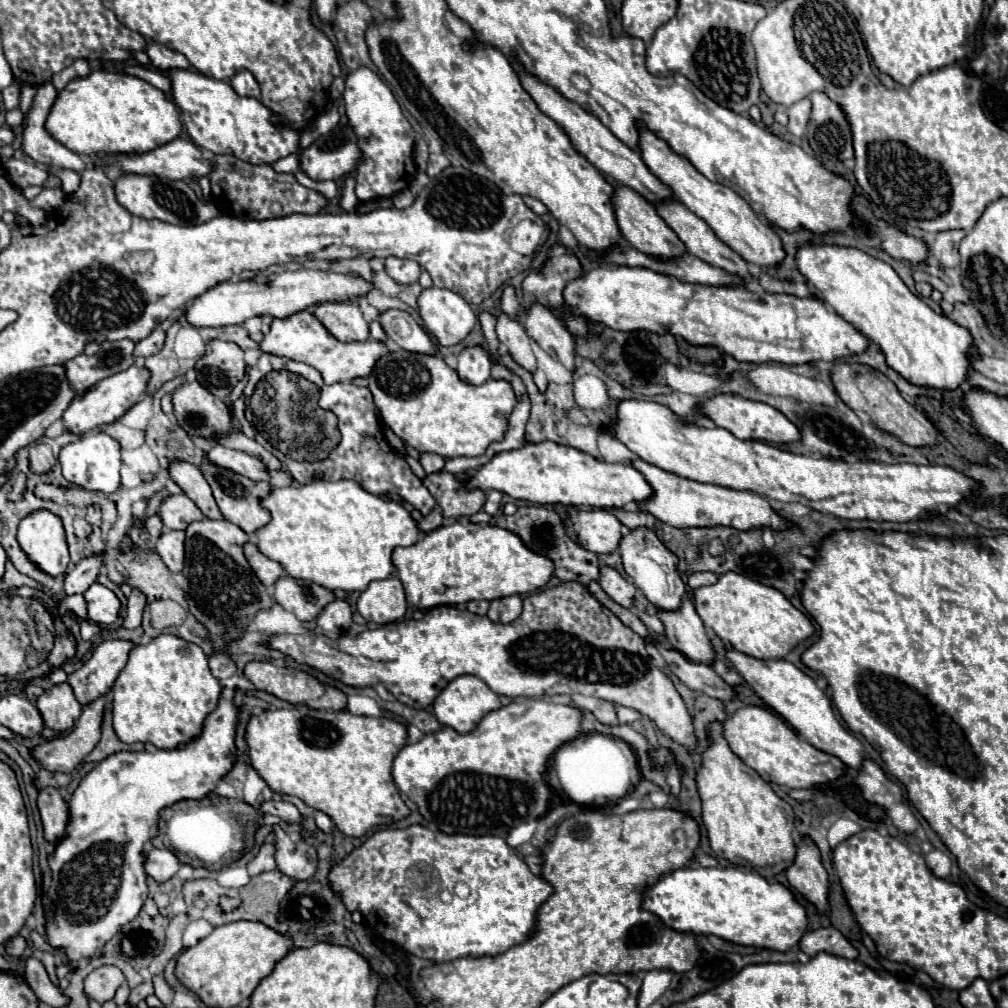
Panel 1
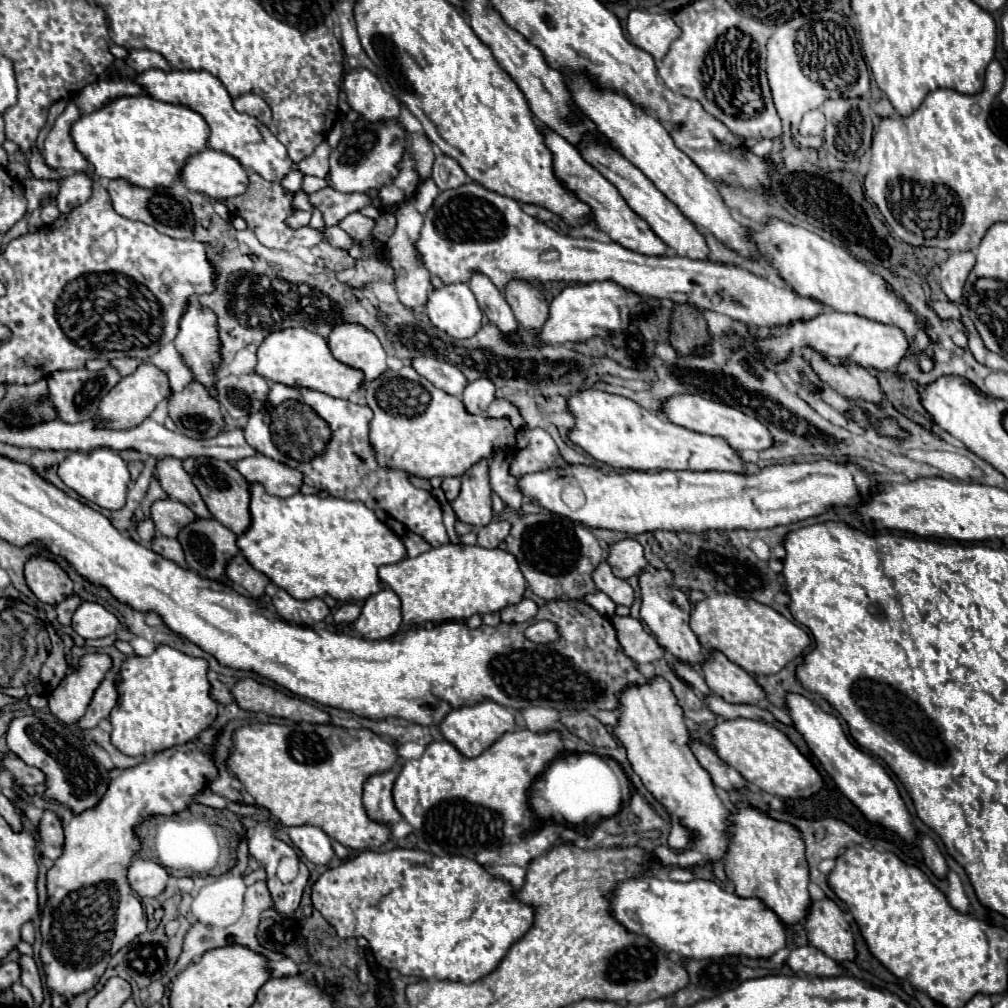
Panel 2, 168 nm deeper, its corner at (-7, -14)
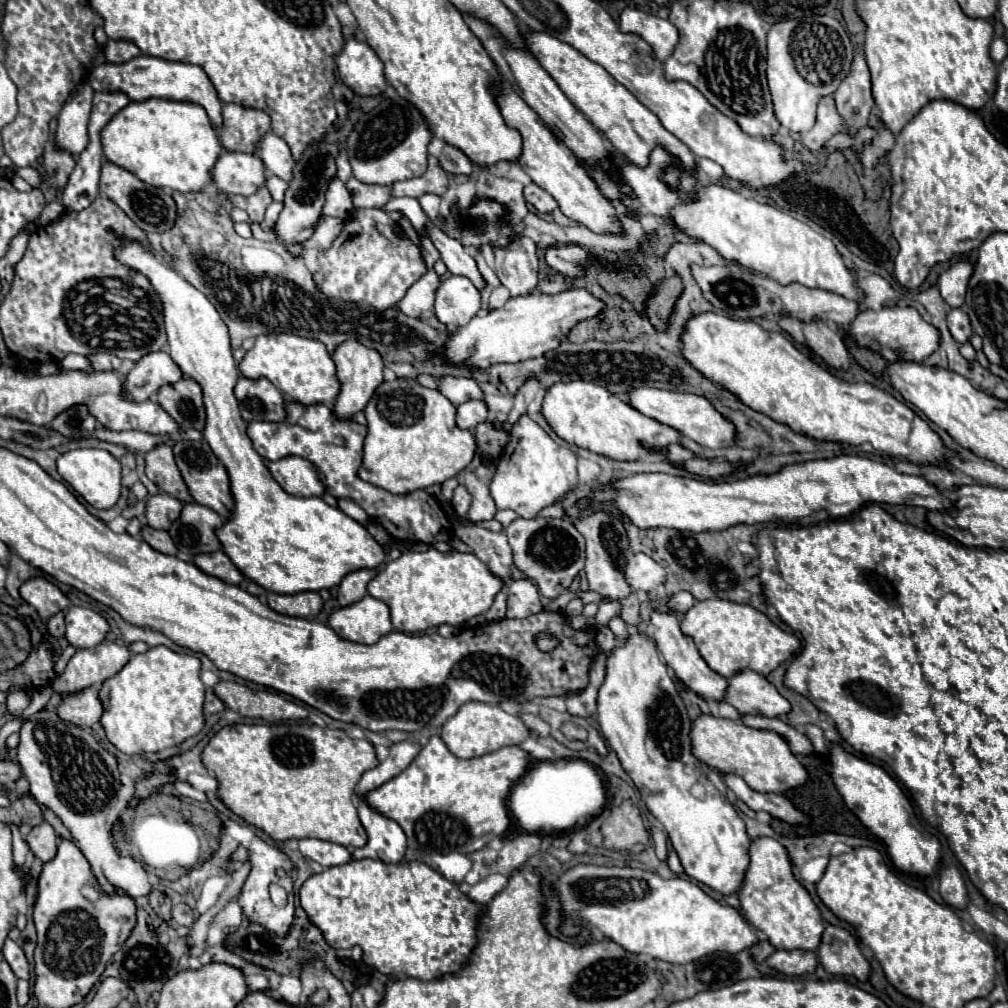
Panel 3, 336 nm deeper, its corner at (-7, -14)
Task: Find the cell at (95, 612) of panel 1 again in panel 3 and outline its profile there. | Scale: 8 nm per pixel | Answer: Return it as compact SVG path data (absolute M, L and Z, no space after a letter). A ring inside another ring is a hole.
M72 606L66 612L66 640L74 648L94 648L108 632L108 622L94 610Z

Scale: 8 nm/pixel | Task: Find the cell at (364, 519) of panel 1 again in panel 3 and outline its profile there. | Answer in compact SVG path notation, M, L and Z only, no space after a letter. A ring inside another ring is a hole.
M126 240L120 248L116 248L116 260L140 274L144 274L152 288L156 290L160 302L162 302L162 314L164 314L164 326L168 334L168 346L172 360L182 368L184 376L194 378L202 392L204 392L204 406L206 406L206 426L204 426L204 438L208 440L212 452L218 456L218 460L226 466L230 476L230 490L234 498L234 508L230 518L224 522L222 528L216 530L216 536L222 544L222 550L228 554L228 558L234 562L234 566L252 582L258 586L276 592L276 594L298 594L306 590L322 590L338 586L338 582L360 568L380 568L386 554L382 546L362 528L356 520L346 516L342 510L328 506L322 498L302 498L302 496L290 496L286 494L278 482L272 478L270 470L266 468L264 458L252 448L250 438L246 436L246 422L240 416L238 400L234 396L234 386L238 380L238 366L232 358L230 338L226 324L222 322L218 310L212 306L212 302L196 290L190 282L186 282L172 266L168 266L164 260L160 260L150 246L144 246L140 242Z

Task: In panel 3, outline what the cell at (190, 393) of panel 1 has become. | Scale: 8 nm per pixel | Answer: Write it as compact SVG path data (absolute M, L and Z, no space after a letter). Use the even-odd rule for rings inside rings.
M182 378L174 384L162 386L156 394L156 400L182 428L204 430L206 412L202 390L192 378Z

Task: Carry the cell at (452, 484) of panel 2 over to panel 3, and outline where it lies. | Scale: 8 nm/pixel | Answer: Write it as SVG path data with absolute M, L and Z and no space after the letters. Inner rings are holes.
M460 484L460 486L454 490L454 498L452 498L452 506L454 506L456 514L466 516L468 508L470 508L470 502L472 502L472 496L470 496L470 494L468 494L468 490Z

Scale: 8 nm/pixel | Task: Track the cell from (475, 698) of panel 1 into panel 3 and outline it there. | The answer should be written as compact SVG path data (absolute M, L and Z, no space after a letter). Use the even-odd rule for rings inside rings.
M468 702L442 726L442 740L448 746L448 750L458 758L474 758L496 752L504 746L520 746L528 736L530 730L518 716L504 712L496 704L484 702Z

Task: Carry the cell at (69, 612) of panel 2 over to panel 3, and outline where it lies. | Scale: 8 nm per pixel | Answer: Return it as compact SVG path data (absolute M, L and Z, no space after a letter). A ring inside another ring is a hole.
M58 612L58 614L54 614L54 618L48 620L48 634L54 638L64 636L64 612Z

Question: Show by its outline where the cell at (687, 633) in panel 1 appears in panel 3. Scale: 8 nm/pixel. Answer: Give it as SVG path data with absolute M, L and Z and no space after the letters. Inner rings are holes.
M752 670L738 672L728 680L726 702L742 714L778 718L790 712L790 702L760 674Z

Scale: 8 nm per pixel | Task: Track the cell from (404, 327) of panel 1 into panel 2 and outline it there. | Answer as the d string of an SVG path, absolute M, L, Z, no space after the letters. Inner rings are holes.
M428 356L412 358L412 368L420 376L430 380L434 386L438 386L454 396L460 396L462 390L466 388L466 382L468 382L456 366L450 366L448 362L440 362L436 358L428 358Z

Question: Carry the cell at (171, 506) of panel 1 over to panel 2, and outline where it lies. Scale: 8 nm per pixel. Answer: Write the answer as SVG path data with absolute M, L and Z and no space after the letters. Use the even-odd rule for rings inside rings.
M166 498L152 504L152 520L162 536L178 538L182 528L196 522L196 514L182 502Z

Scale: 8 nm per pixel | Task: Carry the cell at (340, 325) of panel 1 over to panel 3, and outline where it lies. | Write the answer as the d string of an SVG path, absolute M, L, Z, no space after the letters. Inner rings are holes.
M344 342L332 354L332 360L336 364L336 378L340 382L340 394L332 406L332 412L340 420L350 420L356 412L362 412L366 408L374 390L382 384L384 364L380 354L374 354L374 350L366 350L366 346L362 346L360 342Z

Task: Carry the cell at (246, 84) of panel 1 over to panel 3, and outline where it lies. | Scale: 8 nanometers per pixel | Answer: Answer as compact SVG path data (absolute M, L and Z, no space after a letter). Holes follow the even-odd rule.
M224 104L220 140L228 152L254 154L266 132L270 132L270 116L266 112Z

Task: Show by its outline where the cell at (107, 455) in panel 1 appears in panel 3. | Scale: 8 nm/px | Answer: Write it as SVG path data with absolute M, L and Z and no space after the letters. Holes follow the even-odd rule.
M84 448L84 450L70 450L64 452L58 460L58 474L72 486L72 490L76 494L80 494L90 506L94 508L112 508L118 498L120 498L120 490L122 490L122 474L120 474L120 462L106 450L98 450L98 448Z

